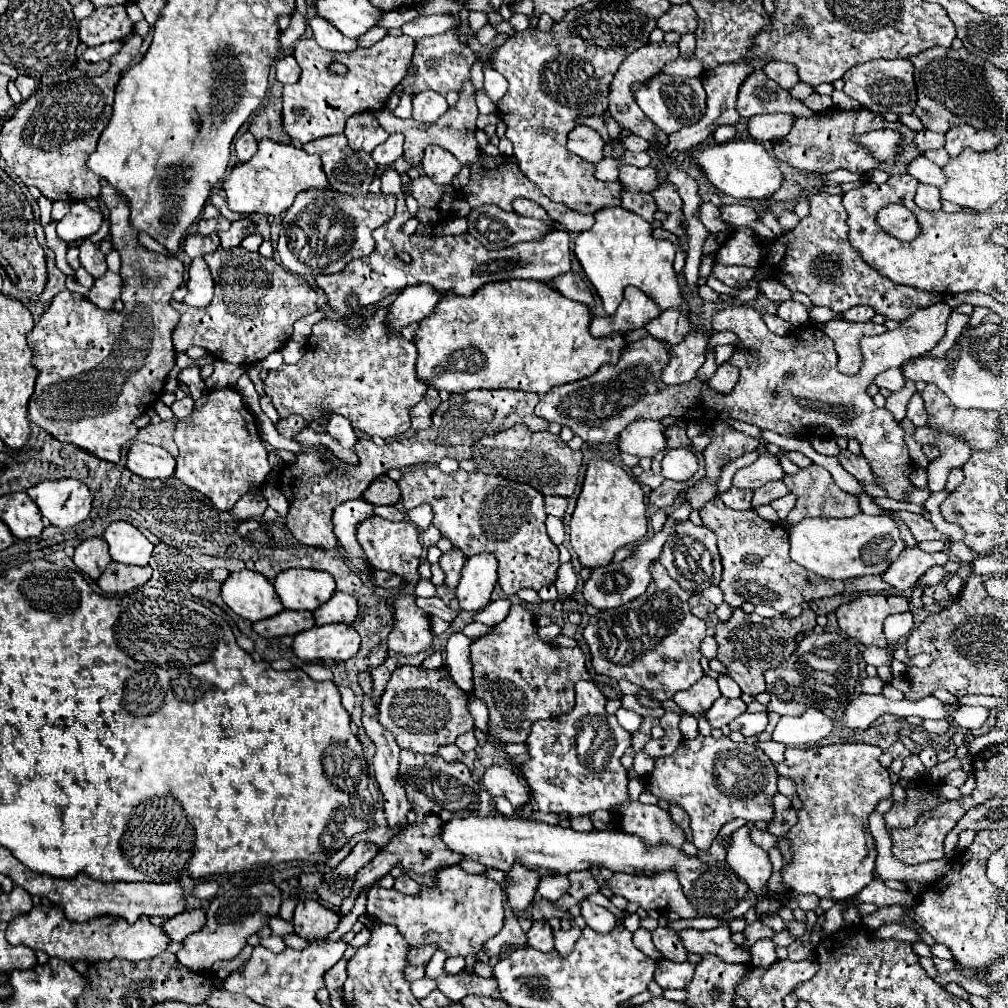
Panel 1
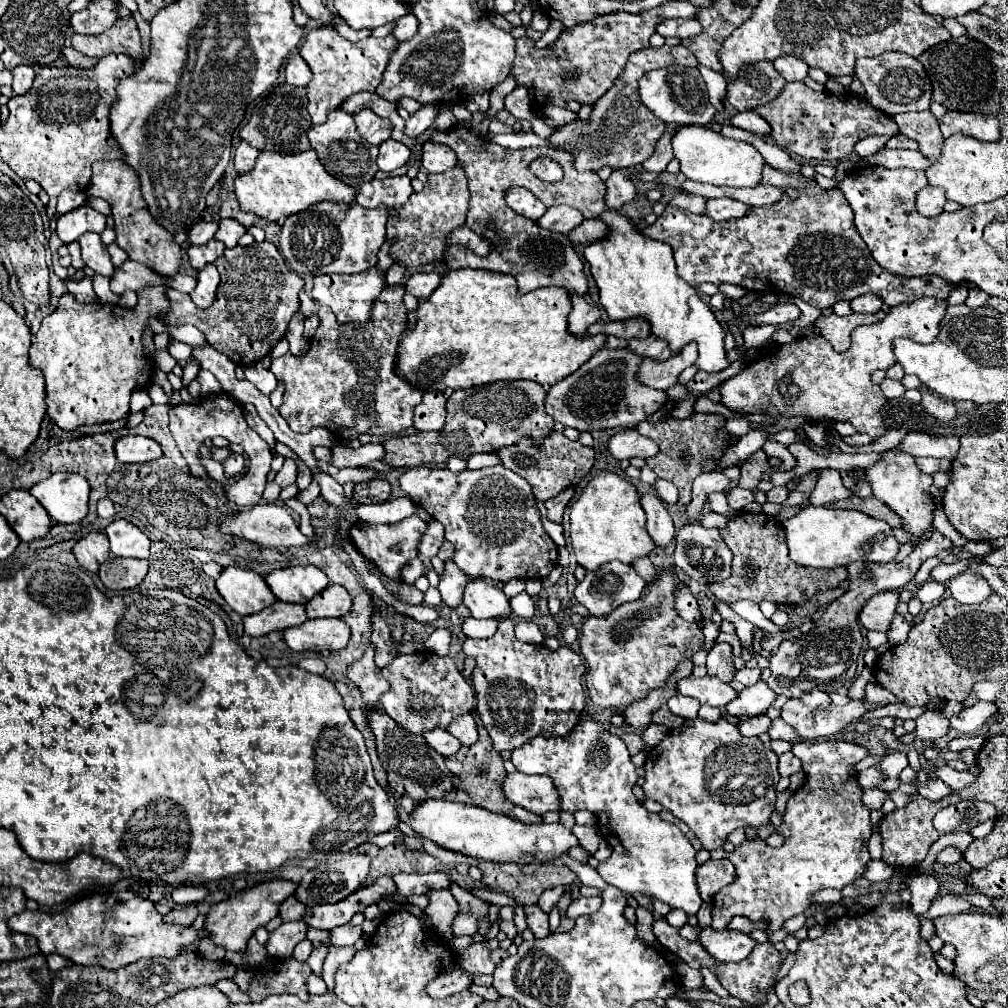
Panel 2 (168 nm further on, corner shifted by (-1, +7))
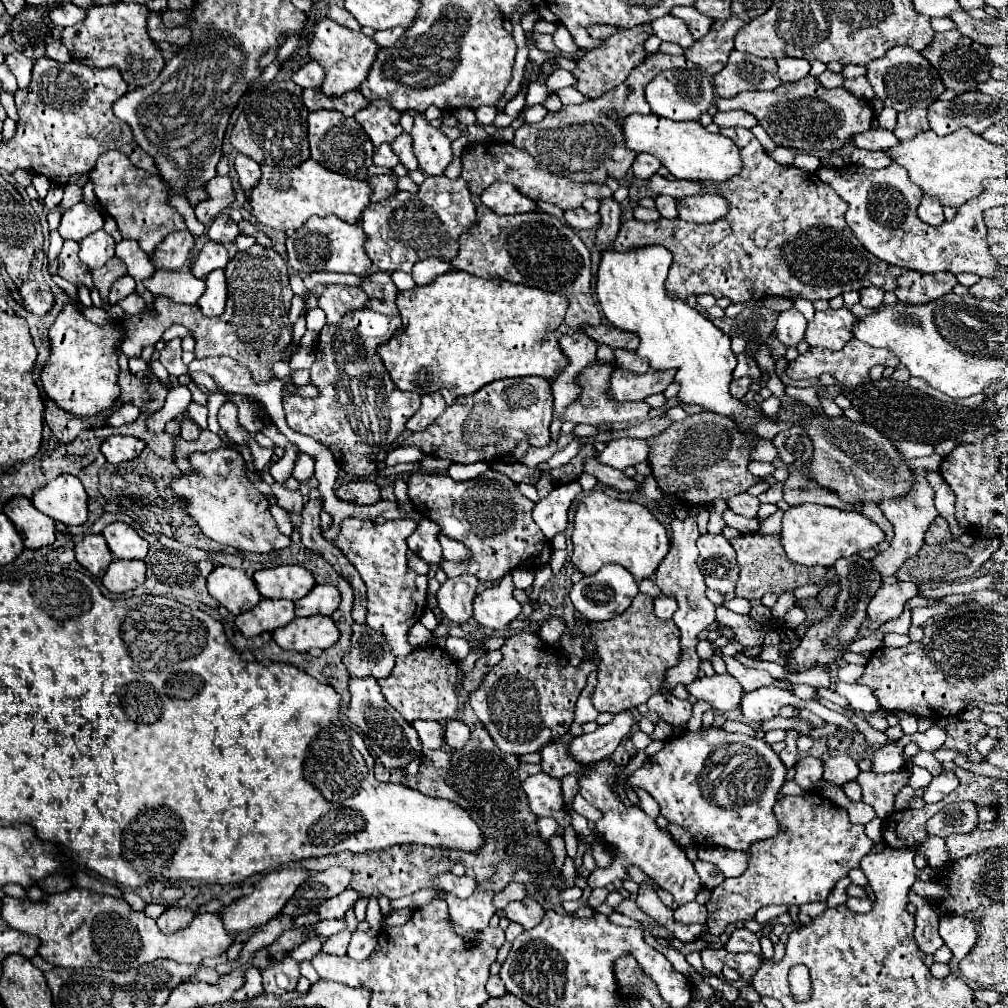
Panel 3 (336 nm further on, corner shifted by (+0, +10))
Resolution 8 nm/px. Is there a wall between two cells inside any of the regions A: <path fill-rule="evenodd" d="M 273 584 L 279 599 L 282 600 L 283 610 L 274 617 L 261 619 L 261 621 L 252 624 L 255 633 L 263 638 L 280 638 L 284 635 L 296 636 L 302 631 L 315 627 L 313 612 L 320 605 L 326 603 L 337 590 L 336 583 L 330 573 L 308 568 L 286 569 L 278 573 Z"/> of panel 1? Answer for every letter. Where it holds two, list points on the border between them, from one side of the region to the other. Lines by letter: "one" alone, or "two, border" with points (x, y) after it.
A: two, border (283, 609), (307, 609), (312, 612)

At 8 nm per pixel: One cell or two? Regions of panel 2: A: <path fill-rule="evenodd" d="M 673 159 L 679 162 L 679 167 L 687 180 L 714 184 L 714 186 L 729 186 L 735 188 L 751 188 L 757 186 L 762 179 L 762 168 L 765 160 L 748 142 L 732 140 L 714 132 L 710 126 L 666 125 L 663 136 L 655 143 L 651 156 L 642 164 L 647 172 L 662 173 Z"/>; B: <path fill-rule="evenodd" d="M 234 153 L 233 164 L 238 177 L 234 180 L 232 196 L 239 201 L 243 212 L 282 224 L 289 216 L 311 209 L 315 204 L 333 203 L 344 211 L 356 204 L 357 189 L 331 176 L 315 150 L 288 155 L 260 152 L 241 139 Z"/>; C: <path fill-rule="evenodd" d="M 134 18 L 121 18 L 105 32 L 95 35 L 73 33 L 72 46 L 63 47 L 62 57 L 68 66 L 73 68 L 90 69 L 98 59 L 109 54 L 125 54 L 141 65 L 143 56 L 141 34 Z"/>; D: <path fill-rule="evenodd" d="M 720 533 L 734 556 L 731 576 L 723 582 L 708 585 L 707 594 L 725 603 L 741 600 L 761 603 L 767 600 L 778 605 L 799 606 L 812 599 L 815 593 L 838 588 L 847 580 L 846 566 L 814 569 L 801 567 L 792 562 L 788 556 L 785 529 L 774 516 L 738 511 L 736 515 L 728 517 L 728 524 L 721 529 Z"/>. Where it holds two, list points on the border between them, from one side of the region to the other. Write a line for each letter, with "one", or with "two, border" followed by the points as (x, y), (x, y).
A: two, border (675, 127), (670, 140), (674, 158)
B: two, border (260, 152), (251, 170), (241, 172), (238, 175)
C: two, border (71, 46), (85, 55), (97, 59)
D: one

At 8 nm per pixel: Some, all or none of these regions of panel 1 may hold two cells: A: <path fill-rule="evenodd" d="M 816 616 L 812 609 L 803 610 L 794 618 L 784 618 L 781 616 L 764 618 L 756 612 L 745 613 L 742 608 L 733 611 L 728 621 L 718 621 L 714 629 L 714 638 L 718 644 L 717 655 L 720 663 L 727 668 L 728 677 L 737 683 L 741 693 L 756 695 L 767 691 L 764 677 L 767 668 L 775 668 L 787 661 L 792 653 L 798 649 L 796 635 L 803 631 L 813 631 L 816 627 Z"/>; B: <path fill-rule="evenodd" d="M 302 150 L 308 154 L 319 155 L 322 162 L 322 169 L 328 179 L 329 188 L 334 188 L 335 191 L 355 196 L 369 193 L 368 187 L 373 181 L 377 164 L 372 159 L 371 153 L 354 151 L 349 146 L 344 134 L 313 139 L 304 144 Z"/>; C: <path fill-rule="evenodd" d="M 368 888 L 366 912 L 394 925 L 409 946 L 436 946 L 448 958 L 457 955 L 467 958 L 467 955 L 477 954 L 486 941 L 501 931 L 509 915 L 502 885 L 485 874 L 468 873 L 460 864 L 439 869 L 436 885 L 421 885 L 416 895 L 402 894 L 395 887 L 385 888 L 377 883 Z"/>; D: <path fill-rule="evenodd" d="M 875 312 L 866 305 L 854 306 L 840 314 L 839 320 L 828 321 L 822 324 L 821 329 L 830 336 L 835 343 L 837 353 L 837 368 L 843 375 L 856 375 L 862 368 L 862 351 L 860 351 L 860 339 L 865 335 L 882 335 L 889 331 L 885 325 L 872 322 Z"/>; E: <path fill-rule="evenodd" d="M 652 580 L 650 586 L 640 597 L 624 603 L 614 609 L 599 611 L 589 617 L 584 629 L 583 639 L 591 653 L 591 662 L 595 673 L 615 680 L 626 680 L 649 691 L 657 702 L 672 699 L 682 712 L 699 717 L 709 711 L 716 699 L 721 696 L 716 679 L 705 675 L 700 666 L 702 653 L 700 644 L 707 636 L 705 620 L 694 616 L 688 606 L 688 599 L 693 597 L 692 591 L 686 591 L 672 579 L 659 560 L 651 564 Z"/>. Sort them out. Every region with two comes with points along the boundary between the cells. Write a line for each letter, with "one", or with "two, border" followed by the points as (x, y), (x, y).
A: one
B: one
C: one
D: two, border (840, 317), (850, 321), (870, 320)
E: two, border (704, 675), (687, 688), (679, 690), (672, 698)

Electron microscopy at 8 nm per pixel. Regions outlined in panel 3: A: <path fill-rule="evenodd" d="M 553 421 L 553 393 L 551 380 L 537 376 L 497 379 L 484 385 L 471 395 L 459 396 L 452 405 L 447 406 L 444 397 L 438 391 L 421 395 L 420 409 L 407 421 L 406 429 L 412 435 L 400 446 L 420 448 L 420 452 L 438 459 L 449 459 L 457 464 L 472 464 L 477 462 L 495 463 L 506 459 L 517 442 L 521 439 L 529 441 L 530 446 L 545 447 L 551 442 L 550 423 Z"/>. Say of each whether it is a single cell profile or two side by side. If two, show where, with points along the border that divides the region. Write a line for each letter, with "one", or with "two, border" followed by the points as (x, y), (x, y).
A: two, border (447, 406), (432, 424), (422, 430), (412, 432)

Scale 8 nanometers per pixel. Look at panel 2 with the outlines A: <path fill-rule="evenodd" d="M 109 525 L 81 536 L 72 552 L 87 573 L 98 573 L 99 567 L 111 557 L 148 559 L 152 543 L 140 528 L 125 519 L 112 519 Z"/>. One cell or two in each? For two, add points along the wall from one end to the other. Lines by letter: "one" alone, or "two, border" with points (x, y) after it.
A: two, border (102, 528), (107, 542), (113, 555)

